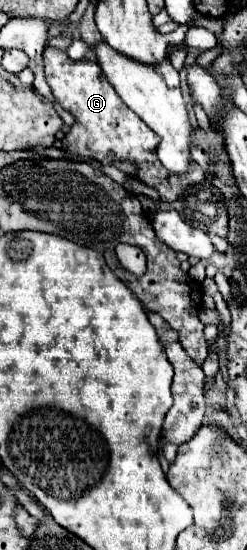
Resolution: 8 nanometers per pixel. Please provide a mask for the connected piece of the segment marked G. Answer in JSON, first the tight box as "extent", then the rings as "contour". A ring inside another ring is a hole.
{"extent":[44,47,204,203],"contour":[[[46,47],[44,51],[44,75],[46,81],[58,99],[58,103],[74,115],[74,125],[62,139],[62,149],[72,155],[82,155],[100,161],[102,165],[114,165],[128,177],[136,177],[138,181],[154,187],[160,193],[160,199],[172,203],[178,195],[188,187],[196,185],[204,179],[204,171],[190,161],[190,171],[182,175],[170,175],[166,167],[158,161],[156,147],[158,135],[134,113],[130,111],[124,101],[118,97],[114,87],[102,77],[102,69],[94,61],[76,61],[72,63],[66,51],[58,51]]]}

